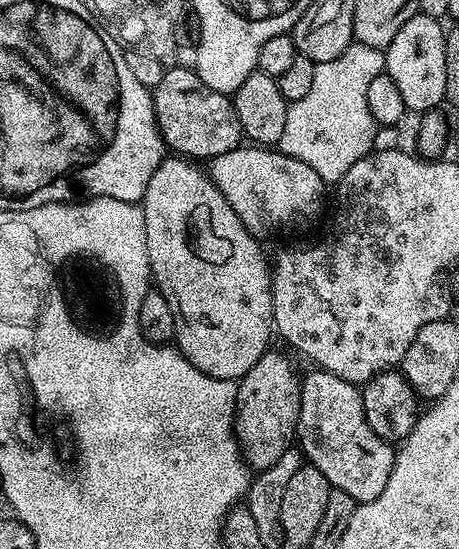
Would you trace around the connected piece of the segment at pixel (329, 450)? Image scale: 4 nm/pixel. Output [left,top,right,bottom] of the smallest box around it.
[298,371,396,503]

